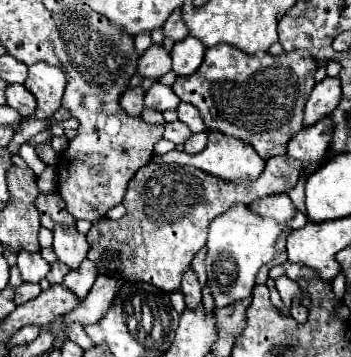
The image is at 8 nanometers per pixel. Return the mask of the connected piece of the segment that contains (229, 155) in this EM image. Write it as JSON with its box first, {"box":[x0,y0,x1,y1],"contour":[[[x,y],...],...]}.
{"box":[154,131,264,183],"contour":[[[210,131],[208,133],[208,145],[204,151],[196,153],[196,155],[188,155],[186,151],[170,151],[166,155],[160,155],[156,157],[154,155],[154,161],[158,163],[178,163],[178,165],[194,165],[202,171],[206,171],[208,175],[214,175],[218,179],[224,179],[224,181],[230,181],[230,183],[240,183],[240,181],[256,181],[258,175],[262,173],[264,169],[264,163],[258,153],[254,153],[254,149],[244,143],[244,141],[238,141],[236,137],[226,137],[218,131]]]}

